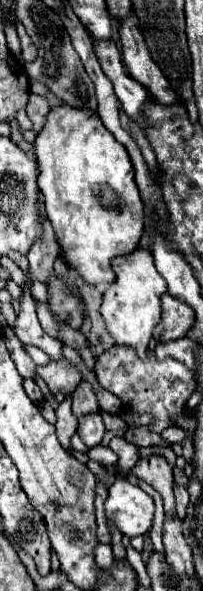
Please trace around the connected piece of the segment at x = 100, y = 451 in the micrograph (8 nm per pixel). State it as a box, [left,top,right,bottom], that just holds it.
[87,445,118,465]

